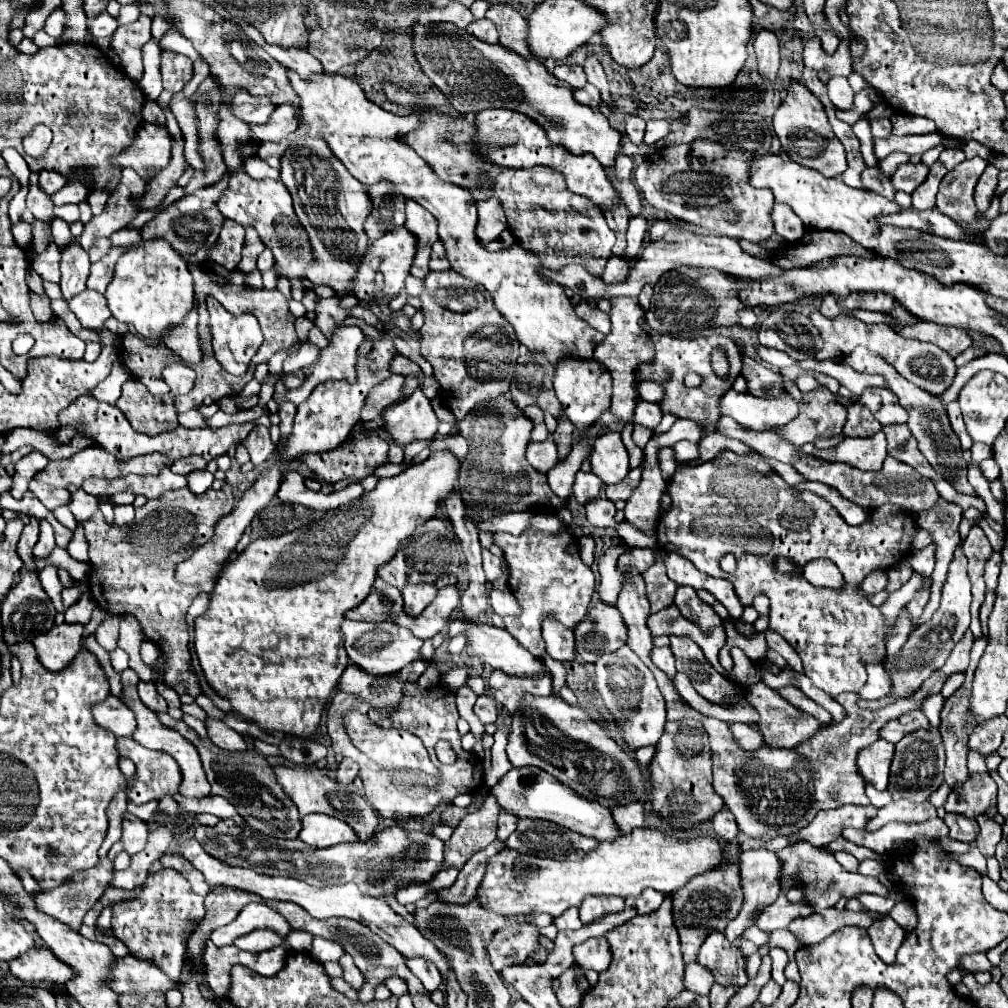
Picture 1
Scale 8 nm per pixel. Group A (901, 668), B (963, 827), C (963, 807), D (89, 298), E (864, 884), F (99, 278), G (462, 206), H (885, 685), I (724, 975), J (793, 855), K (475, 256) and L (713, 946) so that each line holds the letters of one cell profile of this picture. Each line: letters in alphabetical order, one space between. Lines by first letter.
A
B
C
D
E J
F
G K
H
I L

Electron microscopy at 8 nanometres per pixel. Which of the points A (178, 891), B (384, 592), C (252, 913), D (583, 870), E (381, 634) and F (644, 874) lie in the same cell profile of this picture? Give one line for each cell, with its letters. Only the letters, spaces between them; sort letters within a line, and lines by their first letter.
A
B
C
D F
E

